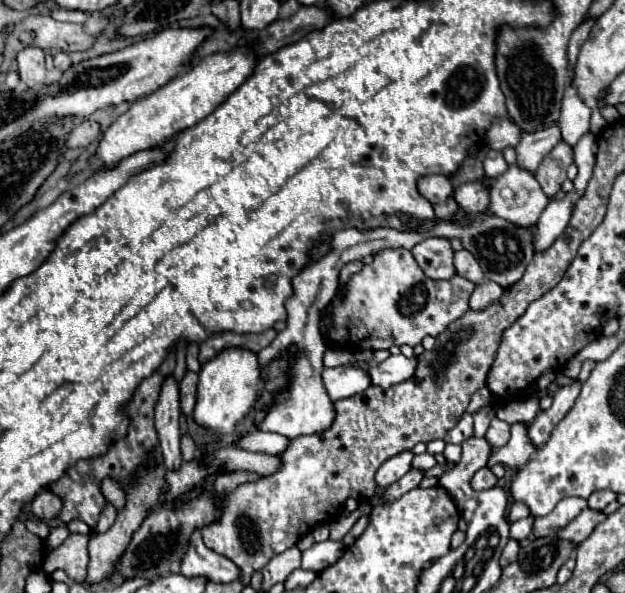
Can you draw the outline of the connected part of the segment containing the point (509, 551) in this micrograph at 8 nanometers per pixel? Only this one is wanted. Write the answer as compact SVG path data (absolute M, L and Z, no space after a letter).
M508 541L508 545L504 547L504 551L502 551L502 557L500 557L500 567L506 567L506 565L510 565L510 563L514 563L516 559L518 559L518 541Z

